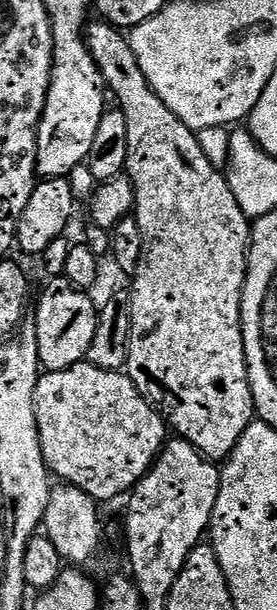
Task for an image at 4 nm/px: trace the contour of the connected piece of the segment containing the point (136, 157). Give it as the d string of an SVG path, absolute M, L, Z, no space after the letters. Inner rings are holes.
M94 20L86 27L86 43L100 68L102 81L106 83L107 91L113 97L114 94L118 97L117 109L122 110L128 122L128 156L125 173L134 185L132 214L140 224L140 232L144 240L140 264L137 272L132 275L132 289L129 291L130 307L132 308L132 336L130 337L130 351L125 373L130 375L136 388L142 393L142 397L166 419L167 427L176 432L177 437L192 443L205 458L225 460L230 457L240 436L244 436L244 432L256 418L254 397L248 380L244 340L242 339L242 289L246 283L246 264L250 261L252 222L244 212L240 212L240 204L236 204L236 196L232 196L232 188L228 188L225 173L219 167L213 166L208 160L208 156L204 156L204 148L200 148L197 133L188 129L171 112L168 104L164 104L164 100L160 100L160 96L156 96L156 92L150 87L144 76L144 72L140 72L140 64L136 60L136 52L132 52L129 37L116 26L109 26L107 22L101 20Z

